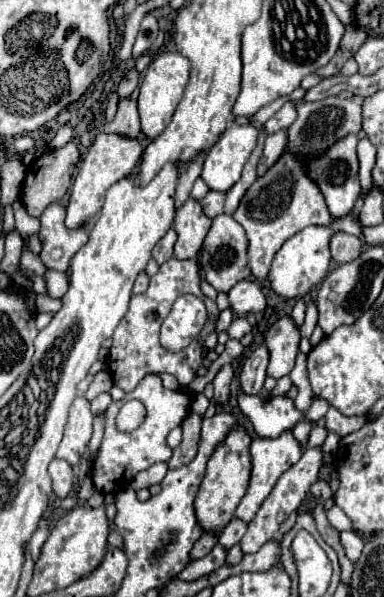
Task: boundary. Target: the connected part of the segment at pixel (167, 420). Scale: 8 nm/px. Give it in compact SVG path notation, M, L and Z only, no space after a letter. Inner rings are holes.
M146 376L138 388L130 394L124 396L124 400L120 402L112 402L104 414L106 418L106 432L104 432L104 440L98 452L98 458L94 460L92 466L92 480L94 480L94 488L102 494L116 494L124 488L130 486L132 478L150 468L156 462L168 462L172 456L172 448L168 448L166 444L166 436L170 434L170 430L178 428L190 414L190 404L192 404L192 394L188 390L166 390L160 384L158 376ZM128 400L140 400L146 406L146 418L144 422L132 430L132 432L118 432L116 430L116 416L118 410L128 402Z

